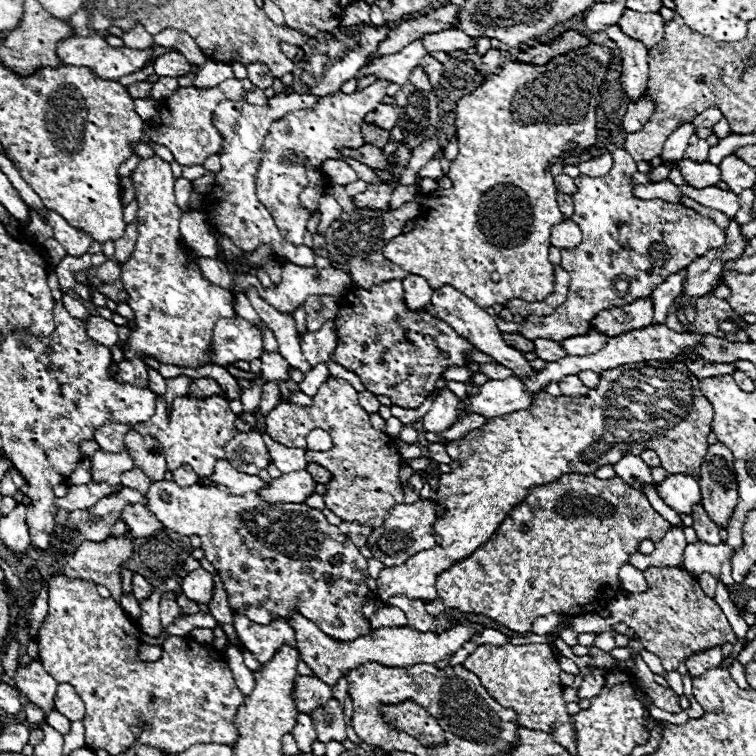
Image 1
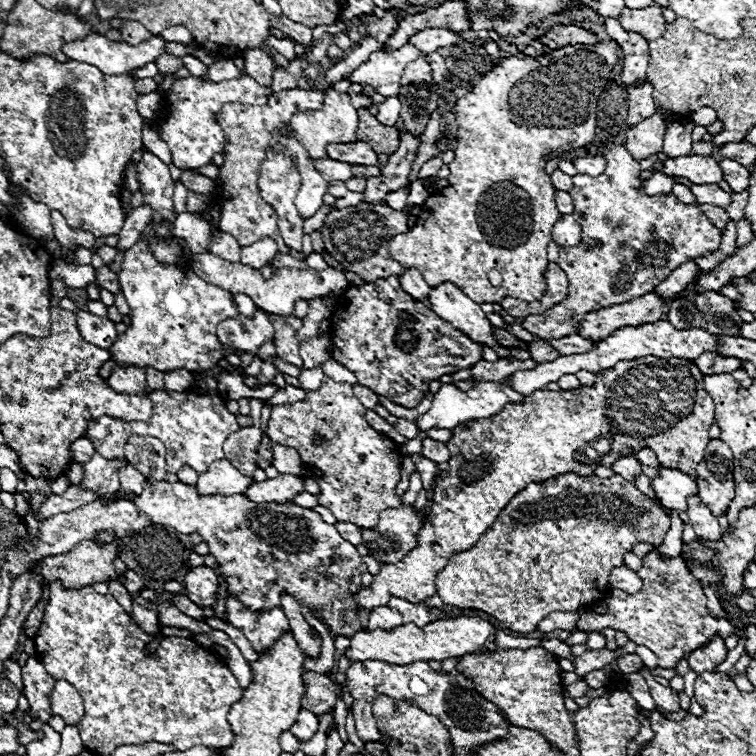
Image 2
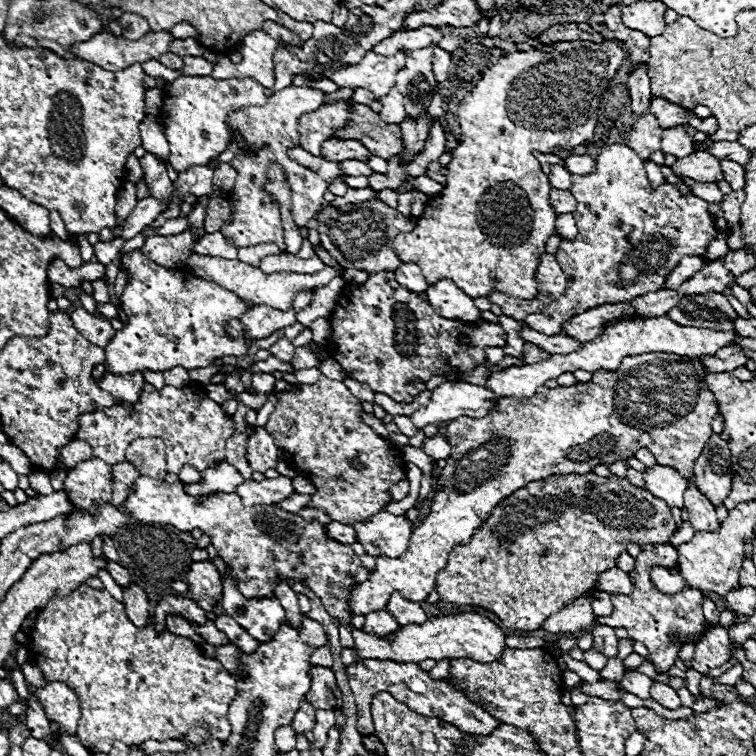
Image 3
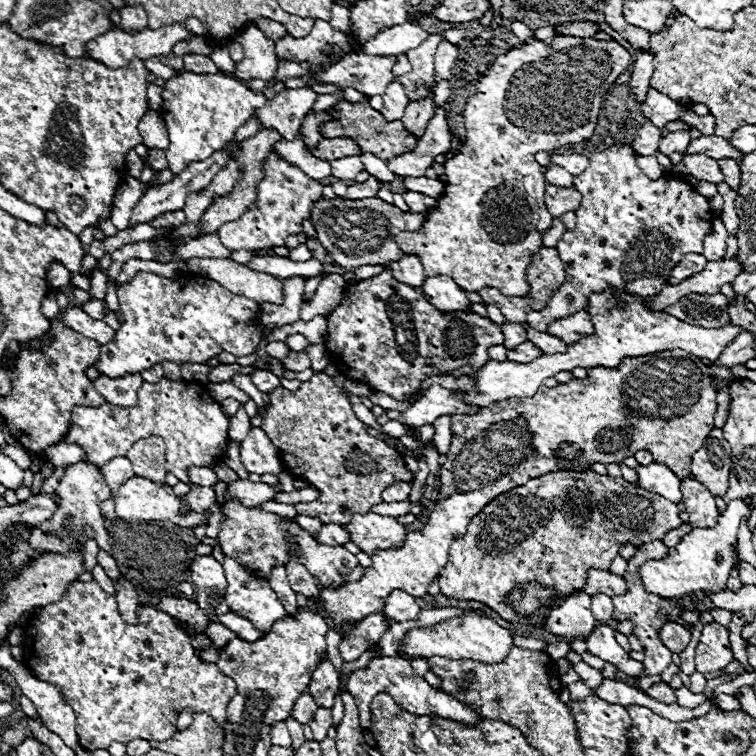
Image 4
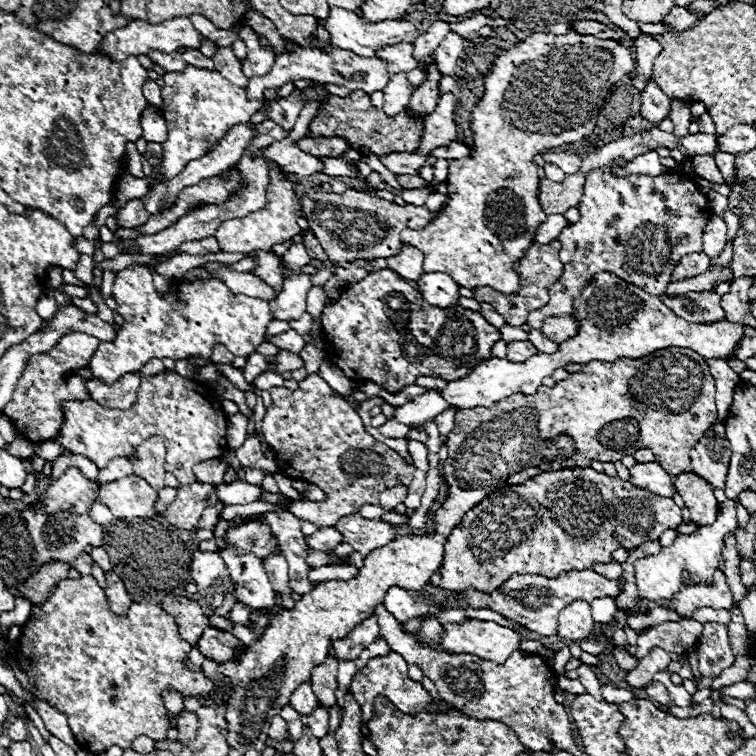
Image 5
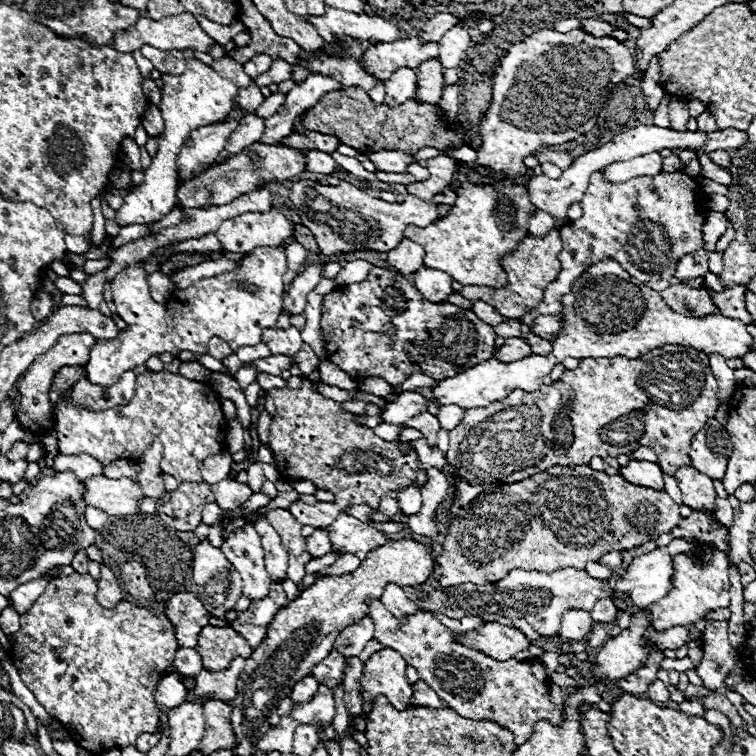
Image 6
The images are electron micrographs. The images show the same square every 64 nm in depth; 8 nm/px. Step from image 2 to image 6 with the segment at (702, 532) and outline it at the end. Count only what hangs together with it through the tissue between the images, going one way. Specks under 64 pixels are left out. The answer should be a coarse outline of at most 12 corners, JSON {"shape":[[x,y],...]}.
{"shape":[[694,466],[674,478],[692,510],[714,508],[712,480]]}

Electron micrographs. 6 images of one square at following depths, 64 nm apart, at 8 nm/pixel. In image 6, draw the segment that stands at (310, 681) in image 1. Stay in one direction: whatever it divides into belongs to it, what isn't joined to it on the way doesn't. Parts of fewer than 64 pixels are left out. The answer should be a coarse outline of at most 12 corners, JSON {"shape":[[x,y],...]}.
{"shape":[[332,650],[314,666],[314,674],[328,686],[342,682],[346,658]]}

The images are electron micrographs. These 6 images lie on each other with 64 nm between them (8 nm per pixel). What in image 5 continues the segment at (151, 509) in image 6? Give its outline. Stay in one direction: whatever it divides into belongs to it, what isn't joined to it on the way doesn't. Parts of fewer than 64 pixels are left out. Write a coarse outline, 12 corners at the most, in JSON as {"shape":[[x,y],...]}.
{"shape":[[164,487],[154,504],[164,511],[176,497],[176,488]]}

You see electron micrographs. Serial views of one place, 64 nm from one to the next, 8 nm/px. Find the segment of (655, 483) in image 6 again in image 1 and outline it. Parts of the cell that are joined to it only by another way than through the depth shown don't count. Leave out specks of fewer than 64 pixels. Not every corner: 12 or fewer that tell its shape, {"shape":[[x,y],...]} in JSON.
{"shape":[[668,474],[658,496],[678,514],[700,502],[698,480]]}

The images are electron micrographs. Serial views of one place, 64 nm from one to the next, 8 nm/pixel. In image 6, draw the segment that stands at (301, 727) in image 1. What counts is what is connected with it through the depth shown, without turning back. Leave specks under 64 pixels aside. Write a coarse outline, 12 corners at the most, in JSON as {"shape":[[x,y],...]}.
{"shape":[[312,674],[294,684],[292,702],[308,702],[318,688]]}

